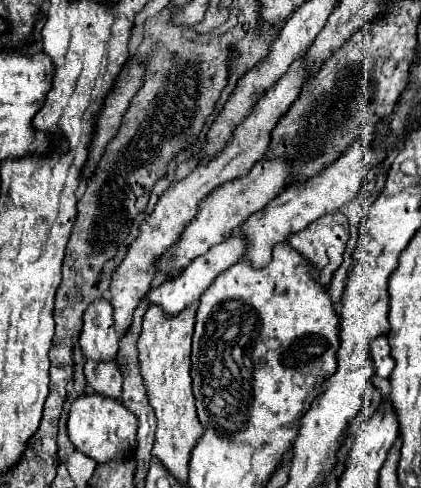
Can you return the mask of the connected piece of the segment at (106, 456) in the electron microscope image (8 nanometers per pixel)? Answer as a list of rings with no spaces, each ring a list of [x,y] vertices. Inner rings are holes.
[[[85,394],[71,404],[69,422],[67,422],[69,440],[79,452],[93,458],[97,464],[123,460],[131,456],[137,448],[135,432],[137,432],[137,418],[129,414],[129,410],[121,406],[121,402],[117,400],[97,398],[97,394]]]

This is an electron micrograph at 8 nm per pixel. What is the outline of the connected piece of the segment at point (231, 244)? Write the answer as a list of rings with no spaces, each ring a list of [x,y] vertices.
[[[229,236],[225,242],[221,242],[221,246],[213,246],[207,254],[203,254],[201,258],[195,258],[189,268],[185,268],[175,280],[169,280],[169,284],[161,284],[157,288],[151,288],[147,294],[147,304],[149,306],[159,306],[163,310],[165,316],[177,316],[181,310],[185,310],[187,306],[195,304],[201,294],[213,284],[213,280],[227,270],[229,266],[237,264],[241,260],[241,256],[245,254],[245,242],[241,242],[241,238],[233,238]]]

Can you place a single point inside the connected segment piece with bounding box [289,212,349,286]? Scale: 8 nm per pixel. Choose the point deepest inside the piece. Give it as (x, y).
(322, 244)

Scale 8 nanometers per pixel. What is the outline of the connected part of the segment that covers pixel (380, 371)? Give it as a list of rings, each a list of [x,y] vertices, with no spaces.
[[[381,336],[371,344],[371,356],[373,356],[373,364],[375,364],[375,374],[389,378],[395,362],[393,362],[393,356],[391,356],[391,350],[389,350],[387,336]]]

